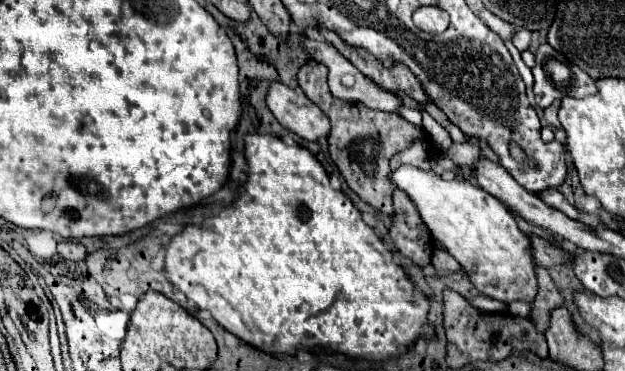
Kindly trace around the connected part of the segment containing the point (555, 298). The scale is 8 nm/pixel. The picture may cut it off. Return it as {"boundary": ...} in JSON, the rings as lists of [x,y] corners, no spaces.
{"boundary":[[[538,267],[538,283],[540,283],[540,291],[534,299],[534,305],[530,311],[530,321],[534,323],[538,333],[544,333],[548,329],[548,321],[550,321],[548,315],[552,313],[552,309],[556,309],[564,303],[564,297],[560,293],[560,289],[552,283],[552,279],[544,267]]]}

